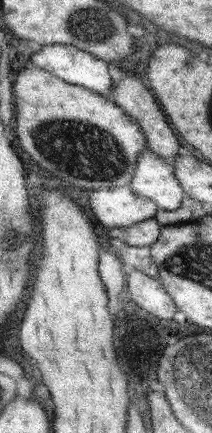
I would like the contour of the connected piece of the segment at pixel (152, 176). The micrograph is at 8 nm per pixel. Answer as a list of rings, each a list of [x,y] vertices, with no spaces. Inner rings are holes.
[[[149,148],[142,150],[130,182],[138,196],[154,201],[158,208],[176,210],[187,196],[176,179],[172,160],[165,160]]]

